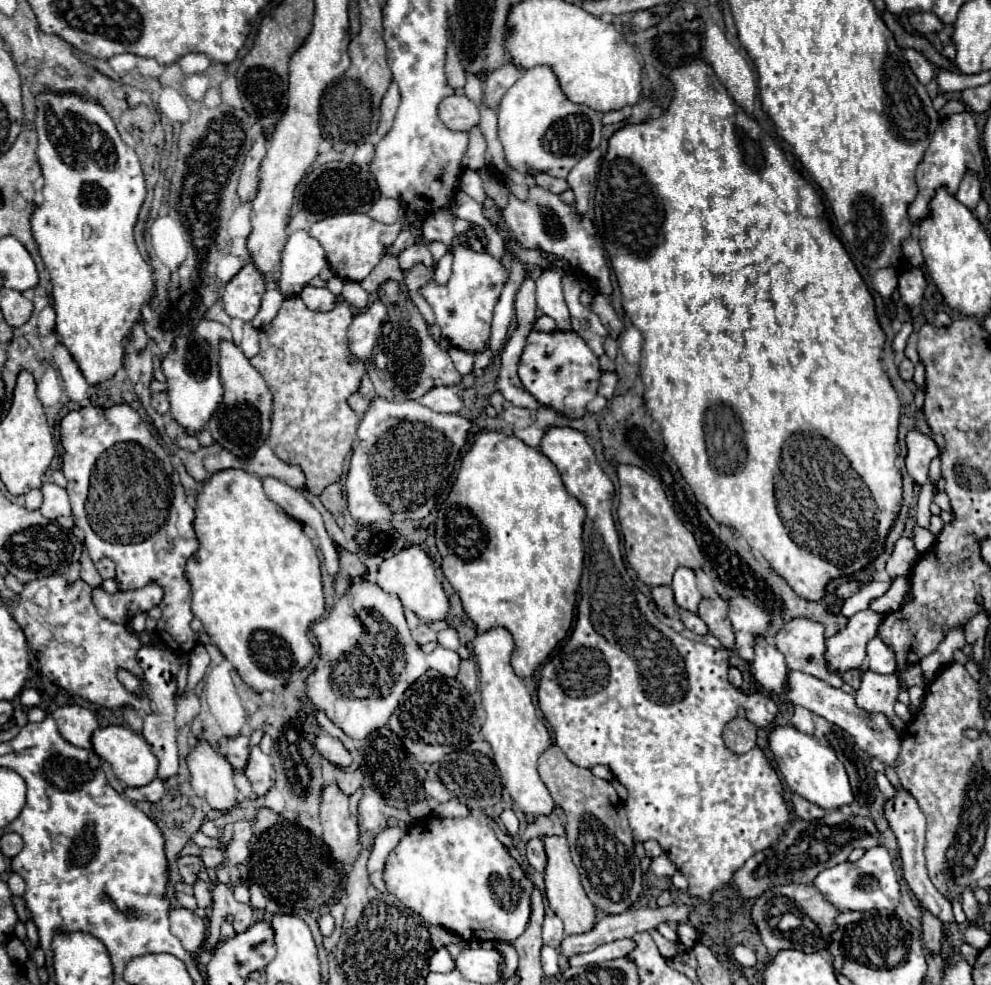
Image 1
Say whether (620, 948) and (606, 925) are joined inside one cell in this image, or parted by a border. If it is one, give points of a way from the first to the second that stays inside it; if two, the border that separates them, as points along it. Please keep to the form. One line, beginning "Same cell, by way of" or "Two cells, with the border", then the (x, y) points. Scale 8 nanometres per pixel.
Two cells, with the border (568, 957), (573, 957), (575, 954), (580, 953), (589, 953), (591, 950), (596, 950), (599, 946), (609, 942), (622, 940), (623, 938), (632, 938)

